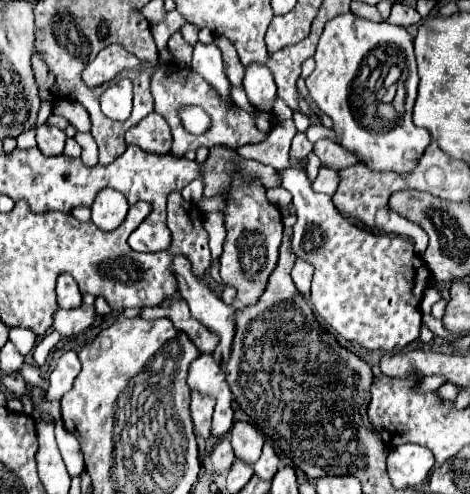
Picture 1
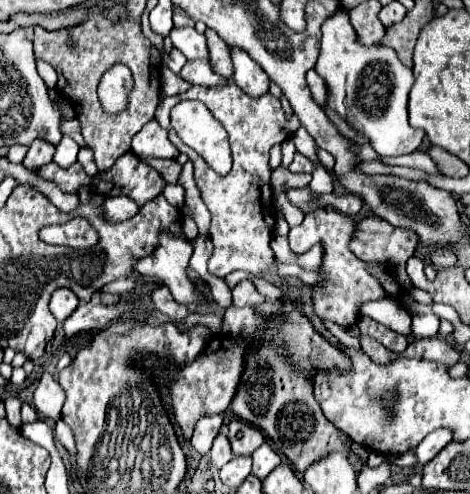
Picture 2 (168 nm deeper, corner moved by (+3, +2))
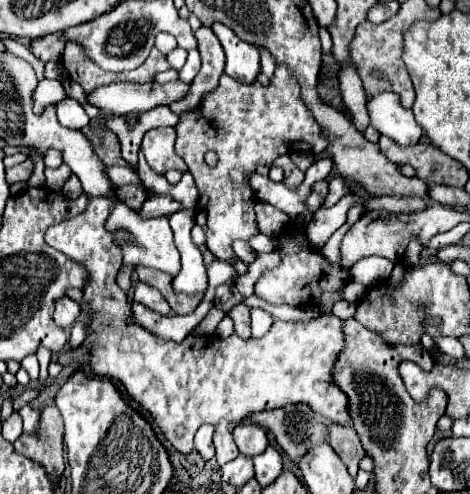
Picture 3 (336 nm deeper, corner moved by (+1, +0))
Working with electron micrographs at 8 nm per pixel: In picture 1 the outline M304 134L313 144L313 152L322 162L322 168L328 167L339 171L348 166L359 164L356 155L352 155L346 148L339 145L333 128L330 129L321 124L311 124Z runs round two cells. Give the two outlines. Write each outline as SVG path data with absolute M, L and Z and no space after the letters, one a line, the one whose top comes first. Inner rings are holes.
M311 124L304 134L306 134L306 138L308 138L311 144L316 144L316 142L321 139L330 139L332 142L335 142L335 144L339 143L333 128L330 129L321 124Z
M321 139L313 144L313 152L322 162L322 168L328 167L341 170L348 166L359 164L356 155L343 148L339 143L332 142L330 139Z

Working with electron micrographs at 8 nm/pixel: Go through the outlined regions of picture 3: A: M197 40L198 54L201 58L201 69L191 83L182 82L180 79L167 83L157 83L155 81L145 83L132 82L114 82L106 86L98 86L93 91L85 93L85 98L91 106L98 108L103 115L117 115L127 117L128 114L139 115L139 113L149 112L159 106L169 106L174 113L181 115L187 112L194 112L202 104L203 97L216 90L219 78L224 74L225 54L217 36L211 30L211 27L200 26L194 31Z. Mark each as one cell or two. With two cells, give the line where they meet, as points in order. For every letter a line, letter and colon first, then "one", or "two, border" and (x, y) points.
A: two, border (190, 83), (186, 94), (168, 105)

